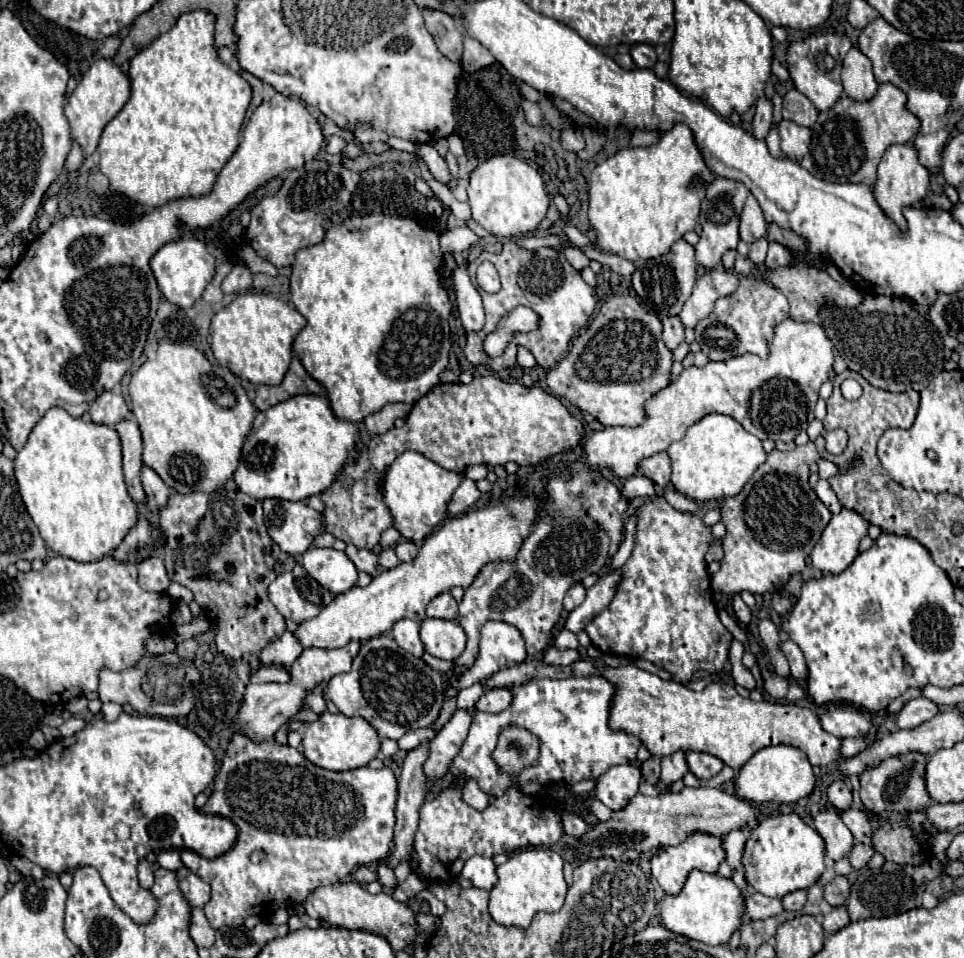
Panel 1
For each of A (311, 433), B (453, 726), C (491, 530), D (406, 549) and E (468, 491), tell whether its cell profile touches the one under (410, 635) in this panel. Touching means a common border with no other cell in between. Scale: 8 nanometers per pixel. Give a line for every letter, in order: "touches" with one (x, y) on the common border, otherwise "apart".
A: apart
B: apart
C: touches (402, 619)
D: apart
E: apart

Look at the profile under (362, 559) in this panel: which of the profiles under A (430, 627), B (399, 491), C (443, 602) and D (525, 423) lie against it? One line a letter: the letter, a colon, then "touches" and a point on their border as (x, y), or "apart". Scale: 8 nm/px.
A: apart
B: apart
C: apart
D: touches (359, 547)

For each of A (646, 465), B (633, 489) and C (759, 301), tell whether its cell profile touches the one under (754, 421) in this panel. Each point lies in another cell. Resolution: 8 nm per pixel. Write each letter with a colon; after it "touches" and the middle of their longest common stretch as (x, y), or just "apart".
A: touches (647, 457)
B: touches (629, 476)
C: touches (753, 353)

